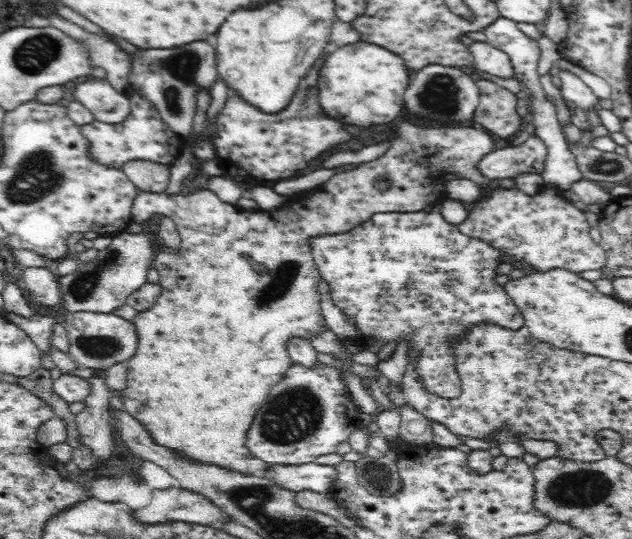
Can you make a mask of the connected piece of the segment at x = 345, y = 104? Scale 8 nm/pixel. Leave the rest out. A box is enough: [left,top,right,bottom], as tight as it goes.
[320,40,412,127]

